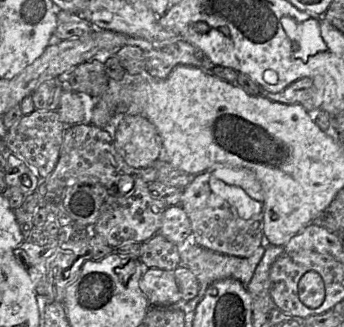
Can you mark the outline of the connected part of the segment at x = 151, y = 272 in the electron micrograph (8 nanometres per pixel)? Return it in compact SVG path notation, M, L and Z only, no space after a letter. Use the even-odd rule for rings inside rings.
M145 267L141 288L150 305L172 307L182 303L173 271Z

